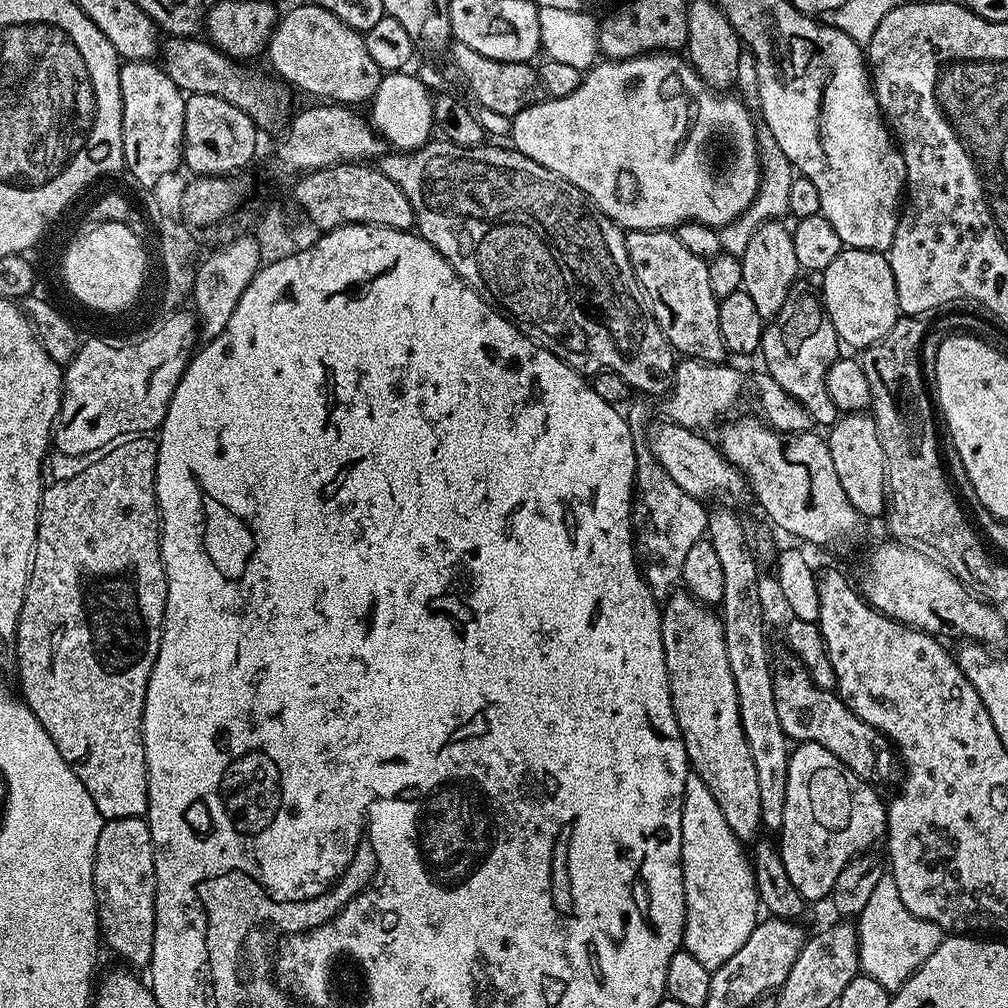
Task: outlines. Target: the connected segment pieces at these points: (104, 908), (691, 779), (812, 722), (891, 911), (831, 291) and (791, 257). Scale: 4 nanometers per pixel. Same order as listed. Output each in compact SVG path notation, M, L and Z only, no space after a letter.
M145 817L104 821L94 858L94 890L100 935L107 951L109 948L114 955L121 956L125 960L121 961L133 969L147 969L152 963L154 950L156 871L154 846Z
M689 774L686 778L680 865L686 902L683 947L713 973L745 945L757 926L756 912L759 913L761 907L749 853L734 830L730 830L722 806L714 802L714 794L710 794L698 774Z
M778 659L773 663L774 700L778 720L788 739L799 743L825 746L848 769L854 770L863 780L871 781L876 775L878 733L862 722L831 689L818 687L800 660Z
M886 874L877 883L855 925L861 973L874 978L874 982L890 994L898 991L918 971L922 962L938 950L946 935L944 929L934 922L926 922L926 918L918 918L918 914L910 914L910 910L906 910L898 894L898 882L894 882L891 874Z
M845 247L826 266L822 273L824 279L824 292L822 291L822 303L824 312L830 318L834 330L838 334L841 345L857 350L869 348L872 344L877 344L894 326L894 322L899 320L902 313L898 306L898 290L894 286L894 270L890 270L890 262L887 255L883 252L871 252L861 248Z
M779 219L767 220L750 238L746 250L740 255L742 266L742 290L750 299L765 322L771 321L786 302L789 292L797 283L796 272L801 271L798 254L794 254L792 233Z

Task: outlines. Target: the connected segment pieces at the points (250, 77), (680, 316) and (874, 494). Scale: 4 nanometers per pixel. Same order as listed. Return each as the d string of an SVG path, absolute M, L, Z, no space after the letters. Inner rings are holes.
M168 36L162 44L163 56L164 73L181 92L188 96L210 94L222 98L222 102L238 106L242 114L246 114L255 122L257 129L272 128L280 119L283 121L289 115L289 89L275 75L267 71L259 72L256 68L248 68L252 66L233 60L225 52L217 52L207 39L196 36Z
M632 230L625 235L624 245L636 280L640 283L640 288L644 291L648 306L652 310L652 317L658 322L668 343L681 357L705 360L707 364L721 363L725 359L726 349L722 342L722 330L718 326L720 306L710 290L708 261L701 256L690 254L690 250L686 250L682 242L678 242L675 231L672 230Z
M864 412L841 415L836 423L827 429L826 439L834 470L838 474L838 482L842 482L842 490L846 490L846 498L850 498L861 517L883 517L886 512L884 455L882 442L878 442L875 420Z

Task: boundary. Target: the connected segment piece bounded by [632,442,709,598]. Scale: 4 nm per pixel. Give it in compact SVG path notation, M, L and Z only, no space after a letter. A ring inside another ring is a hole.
M640 442L636 446L636 483L632 490L632 543L638 561L638 567L652 595L664 598L681 583L682 566L686 562L686 554L694 542L705 539L708 531L709 509L703 508L701 501L695 496L677 489L674 478L662 470L658 458L654 458L647 443Z

